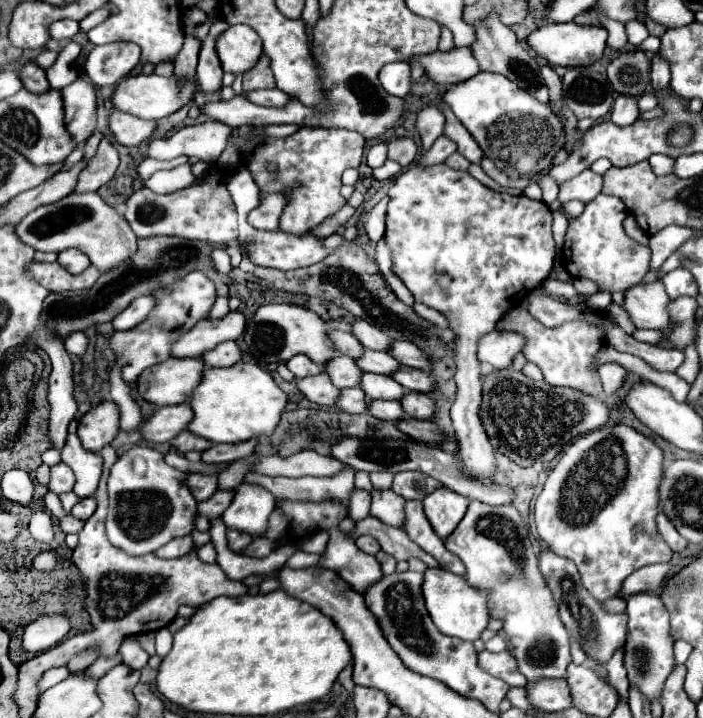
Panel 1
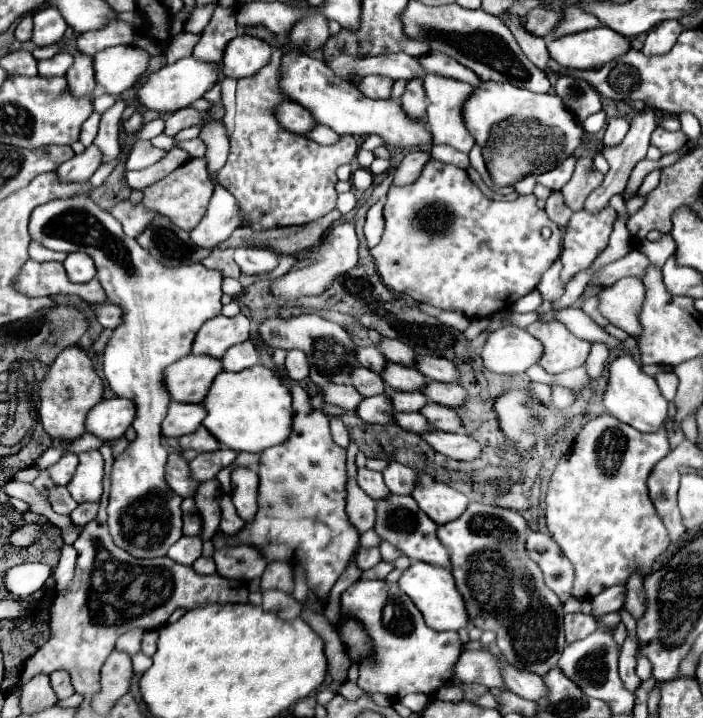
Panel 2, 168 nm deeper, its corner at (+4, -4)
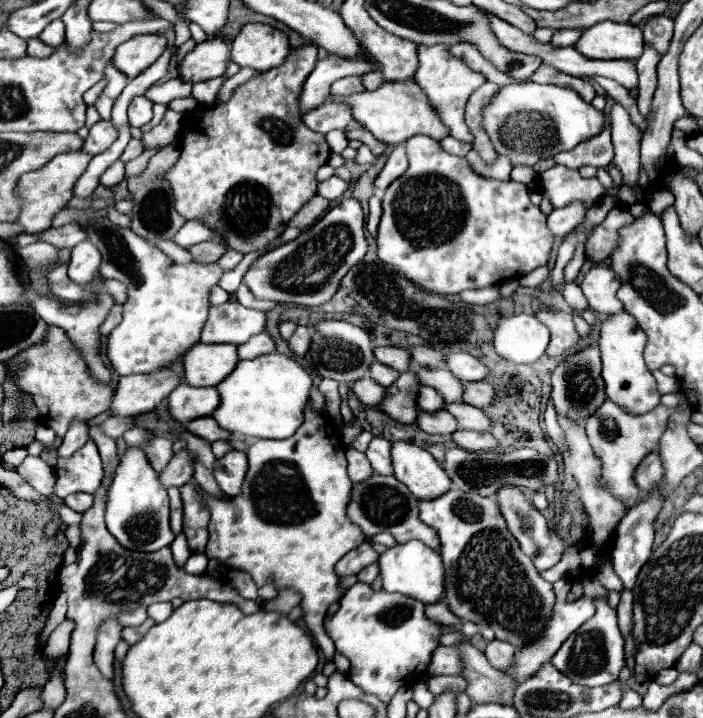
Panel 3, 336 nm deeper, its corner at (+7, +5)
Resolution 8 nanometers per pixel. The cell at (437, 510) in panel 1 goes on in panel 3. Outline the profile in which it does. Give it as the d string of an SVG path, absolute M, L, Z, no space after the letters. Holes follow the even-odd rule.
M406 441L392 443L392 465L396 479L418 499L430 501L452 489L452 481L444 469L440 469L438 461L418 445Z

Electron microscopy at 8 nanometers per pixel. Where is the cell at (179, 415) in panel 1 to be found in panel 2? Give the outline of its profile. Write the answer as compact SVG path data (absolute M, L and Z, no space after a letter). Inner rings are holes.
M171 402L169 414L161 424L163 436L181 438L183 434L191 434L195 428L201 426L203 416L207 416L205 406L201 404L183 404L183 402Z

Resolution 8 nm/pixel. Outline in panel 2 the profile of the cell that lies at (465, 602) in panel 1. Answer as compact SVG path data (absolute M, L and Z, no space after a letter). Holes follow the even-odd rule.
M413 562L401 574L397 584L421 610L427 626L435 630L455 630L455 632L467 626L467 610L463 610L463 598L459 598L459 592L455 590L455 580L451 578L449 568L431 566L427 562Z

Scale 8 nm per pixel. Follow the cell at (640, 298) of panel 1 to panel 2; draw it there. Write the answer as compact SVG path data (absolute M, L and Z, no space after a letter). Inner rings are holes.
M621 278L613 286L599 290L599 312L609 324L625 330L629 336L639 334L639 310L643 306L645 286L639 278Z

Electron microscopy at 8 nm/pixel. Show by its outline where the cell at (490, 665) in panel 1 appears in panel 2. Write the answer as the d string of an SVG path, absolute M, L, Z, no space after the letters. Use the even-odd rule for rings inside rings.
M463 650L453 670L461 684L483 684L487 688L503 686L503 678L499 678L499 658L487 650Z

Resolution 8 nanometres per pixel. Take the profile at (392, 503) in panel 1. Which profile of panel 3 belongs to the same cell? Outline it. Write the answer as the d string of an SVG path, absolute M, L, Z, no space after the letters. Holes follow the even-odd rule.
M348 447L346 459L348 459L348 477L352 483L360 483L360 481L366 481L368 477L372 477L374 469L368 465L368 459L364 453Z

